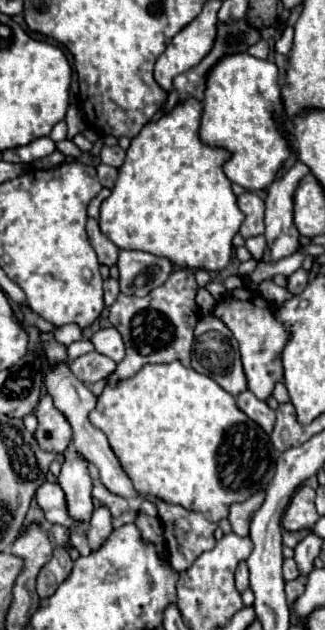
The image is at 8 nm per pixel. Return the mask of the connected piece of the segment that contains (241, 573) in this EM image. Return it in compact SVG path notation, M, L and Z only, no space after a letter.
M241 561L237 565L237 571L235 571L235 587L239 593L243 593L247 587L249 587L249 571L247 571L247 563Z

